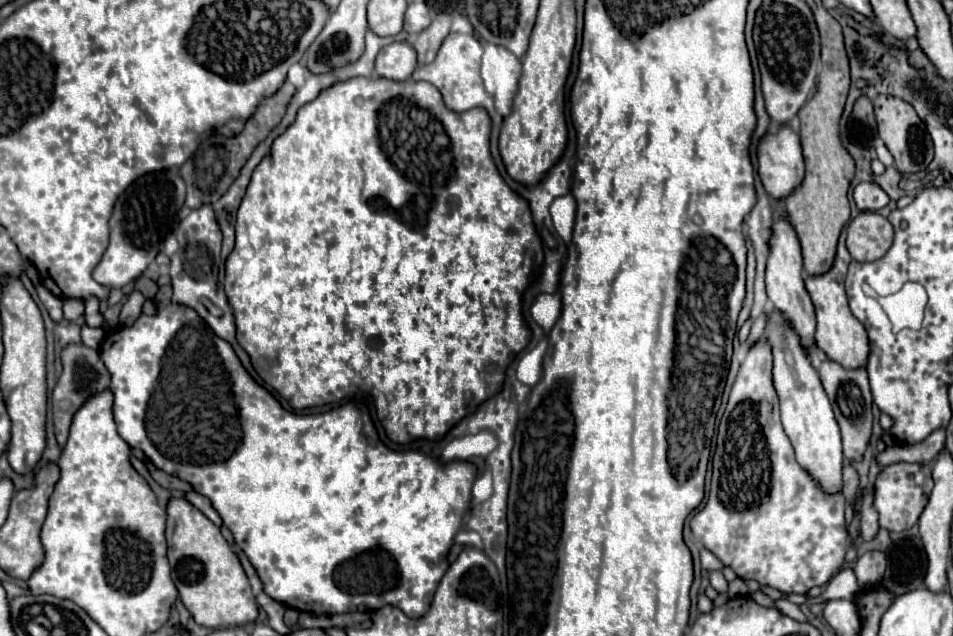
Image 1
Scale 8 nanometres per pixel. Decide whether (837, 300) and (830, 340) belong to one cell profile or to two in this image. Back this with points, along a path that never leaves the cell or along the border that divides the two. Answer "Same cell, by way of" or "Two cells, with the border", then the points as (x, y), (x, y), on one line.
Same cell, by way of (832, 320)

